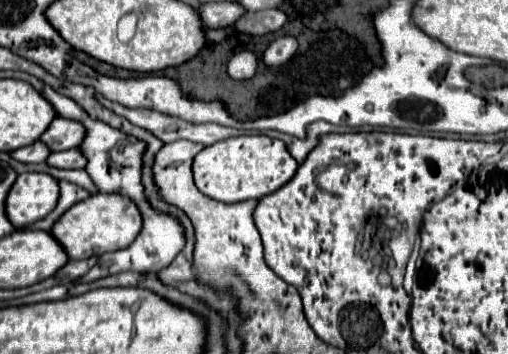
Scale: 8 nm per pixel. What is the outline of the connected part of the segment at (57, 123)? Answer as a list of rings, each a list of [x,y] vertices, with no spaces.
[[[53,119],[49,129],[41,135],[43,143],[51,151],[65,151],[71,147],[79,147],[81,139],[85,137],[83,123],[77,123],[75,119]]]

